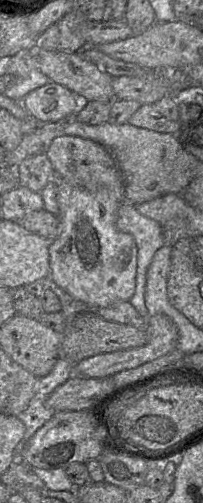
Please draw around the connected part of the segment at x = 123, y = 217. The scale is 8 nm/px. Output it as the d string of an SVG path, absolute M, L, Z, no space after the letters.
M129 202L120 204L115 225L118 230L132 235L135 239L138 249L136 286L130 303L144 320L147 320L150 316L145 304L147 271L157 250L165 245L163 226L142 215L135 205Z

